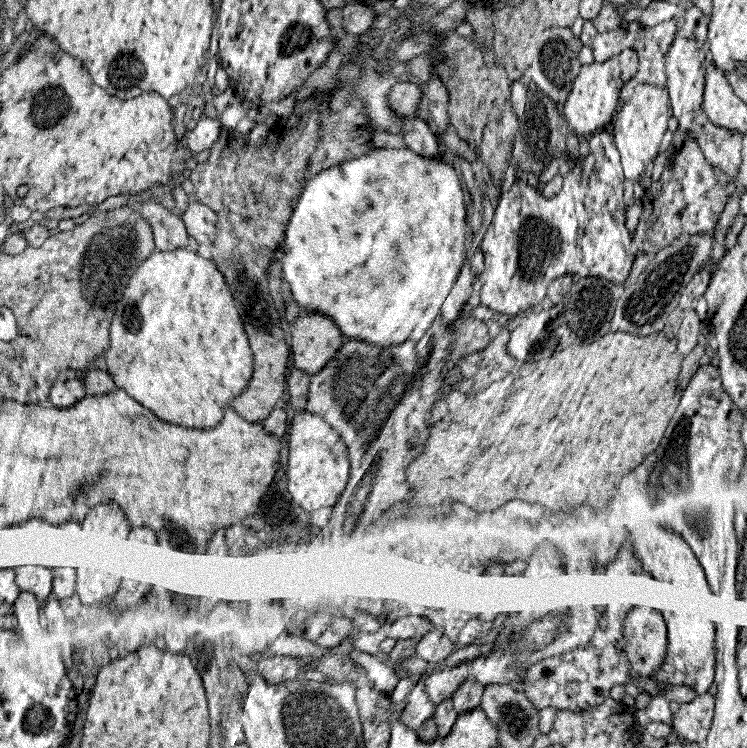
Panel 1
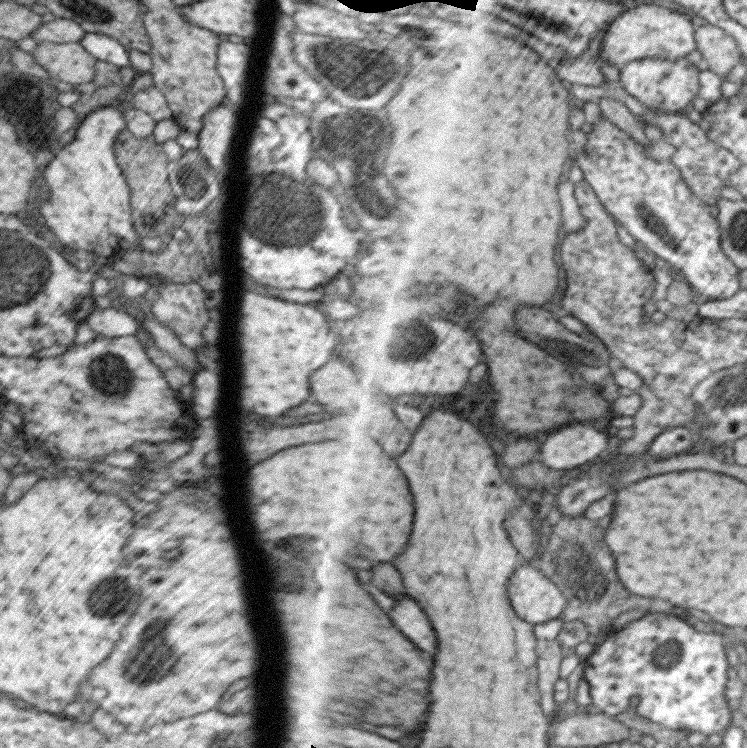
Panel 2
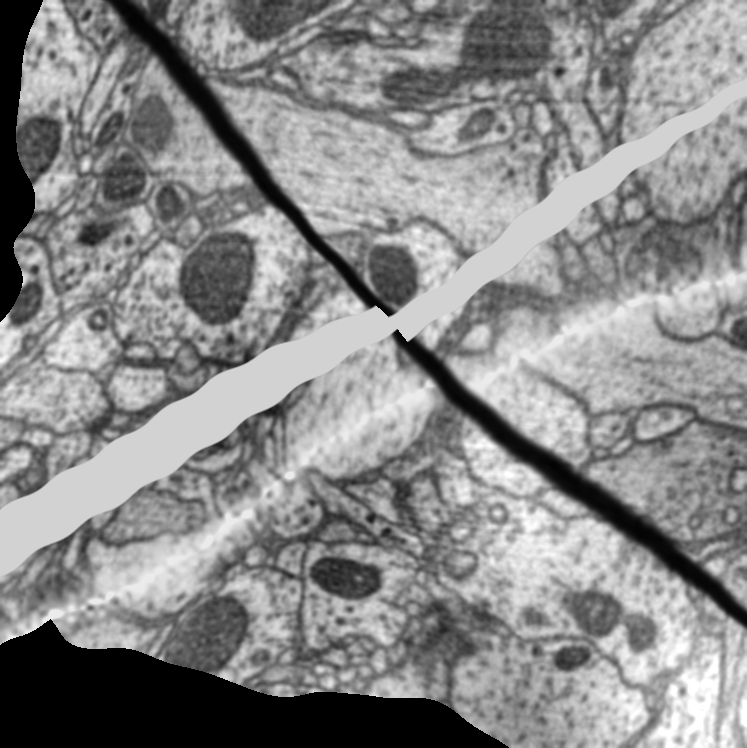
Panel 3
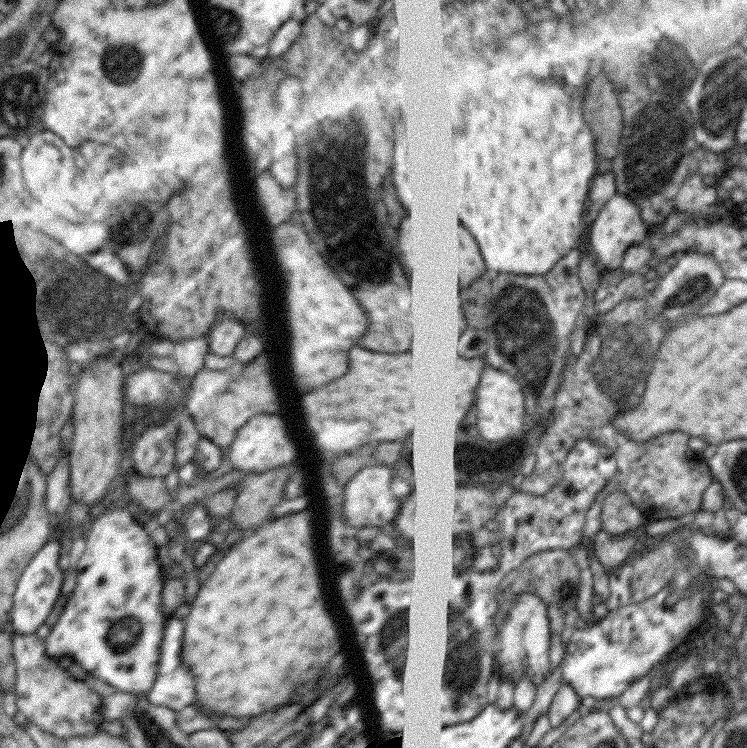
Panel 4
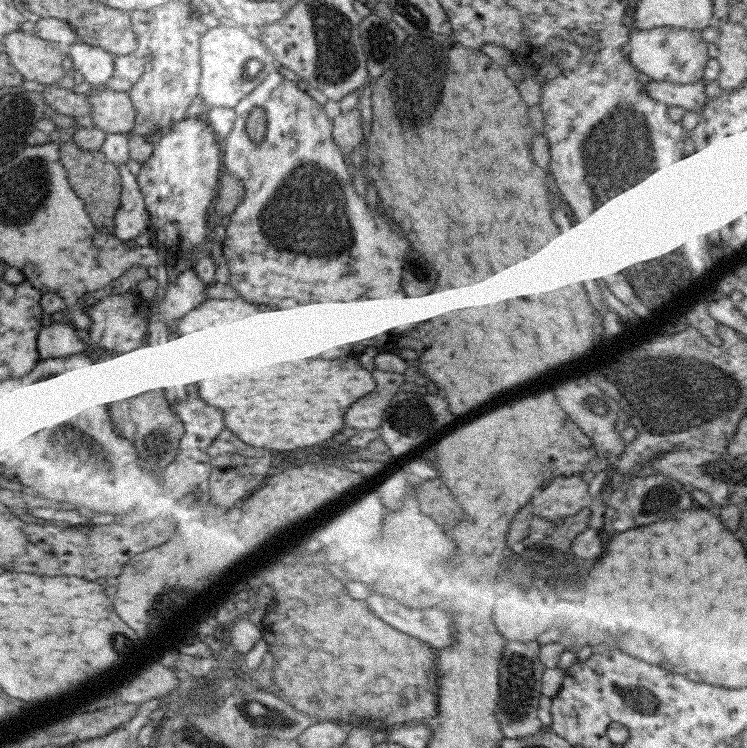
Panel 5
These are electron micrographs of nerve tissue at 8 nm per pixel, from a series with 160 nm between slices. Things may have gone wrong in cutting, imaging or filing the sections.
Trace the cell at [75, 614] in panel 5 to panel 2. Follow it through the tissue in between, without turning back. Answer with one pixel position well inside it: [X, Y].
[31, 593]

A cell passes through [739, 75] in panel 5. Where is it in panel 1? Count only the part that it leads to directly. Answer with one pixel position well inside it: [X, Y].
[692, 721]

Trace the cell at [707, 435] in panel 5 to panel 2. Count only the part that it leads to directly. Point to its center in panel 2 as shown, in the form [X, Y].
[672, 355]

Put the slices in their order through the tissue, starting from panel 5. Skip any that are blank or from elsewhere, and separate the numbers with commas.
5, 3, 2, 1, 4

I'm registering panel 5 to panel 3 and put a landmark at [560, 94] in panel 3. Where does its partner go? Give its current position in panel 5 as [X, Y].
[634, 453]

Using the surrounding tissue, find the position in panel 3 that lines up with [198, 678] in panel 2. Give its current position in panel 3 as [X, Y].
[676, 618]

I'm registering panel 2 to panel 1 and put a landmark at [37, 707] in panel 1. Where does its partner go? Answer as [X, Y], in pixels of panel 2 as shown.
[656, 660]

